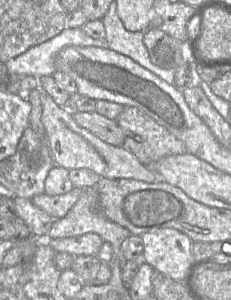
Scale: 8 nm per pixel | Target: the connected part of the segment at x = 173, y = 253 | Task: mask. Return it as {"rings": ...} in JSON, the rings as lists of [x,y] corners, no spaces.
{"rings":[[[161,228],[141,235],[143,261],[171,279],[180,282],[193,260],[192,240],[173,228]]]}

